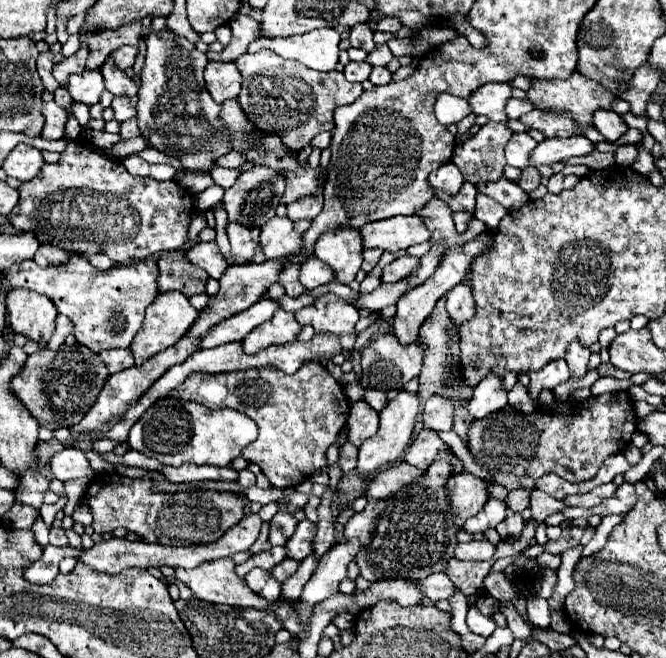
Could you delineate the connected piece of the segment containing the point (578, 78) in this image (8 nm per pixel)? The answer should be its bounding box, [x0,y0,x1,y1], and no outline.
[527,72,615,130]

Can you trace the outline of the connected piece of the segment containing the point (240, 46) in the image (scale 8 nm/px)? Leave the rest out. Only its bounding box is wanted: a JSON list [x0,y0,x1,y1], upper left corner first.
[207,14,261,62]

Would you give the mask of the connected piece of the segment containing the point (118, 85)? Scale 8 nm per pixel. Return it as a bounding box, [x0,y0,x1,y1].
[101,60,137,96]

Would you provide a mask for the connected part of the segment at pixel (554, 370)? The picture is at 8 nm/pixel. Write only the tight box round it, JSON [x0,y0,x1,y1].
[527,358,569,400]

